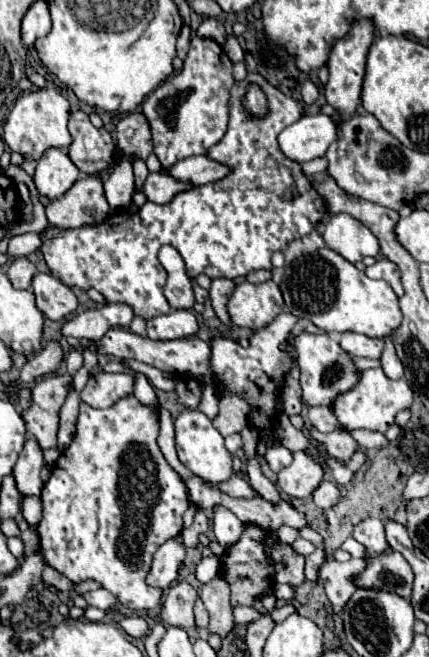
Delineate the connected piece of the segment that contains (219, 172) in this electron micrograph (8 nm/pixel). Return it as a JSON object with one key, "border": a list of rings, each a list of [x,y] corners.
{"border":[[[192,156],[188,160],[180,160],[180,164],[174,164],[172,168],[162,168],[162,172],[186,184],[208,184],[224,178],[228,168],[206,156]]]}

